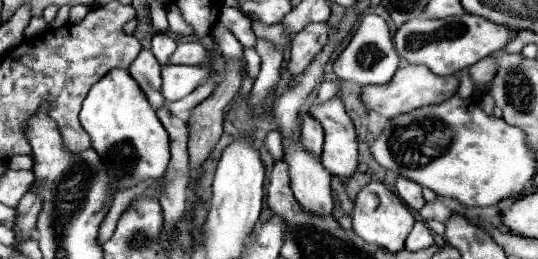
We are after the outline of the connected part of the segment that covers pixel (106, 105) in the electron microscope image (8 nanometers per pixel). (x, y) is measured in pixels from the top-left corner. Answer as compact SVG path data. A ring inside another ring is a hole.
M127 70L107 72L93 84L83 102L79 122L91 136L91 148L101 156L109 178L115 180L115 192L135 188L145 180L155 180L165 174L169 164L169 136Z

